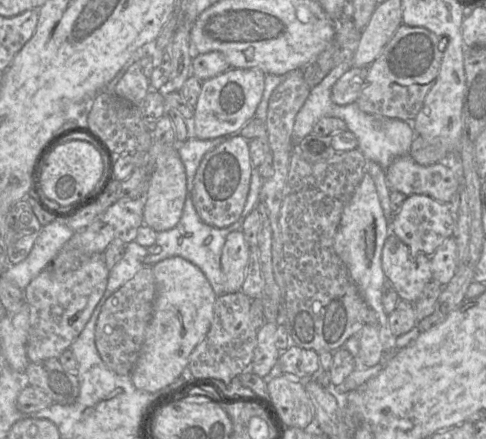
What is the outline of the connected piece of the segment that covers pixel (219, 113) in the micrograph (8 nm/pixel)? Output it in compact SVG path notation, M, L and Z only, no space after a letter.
M230 68L202 82L192 120L187 120L188 137L214 139L241 129L255 117L261 101L266 74L258 69Z

